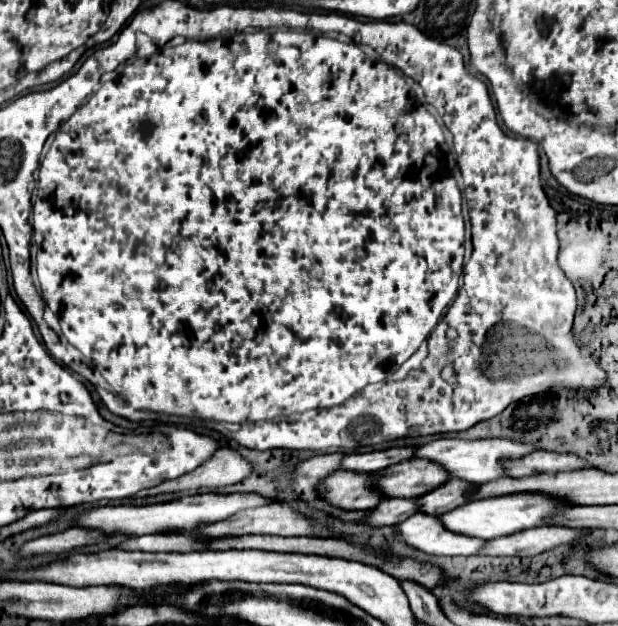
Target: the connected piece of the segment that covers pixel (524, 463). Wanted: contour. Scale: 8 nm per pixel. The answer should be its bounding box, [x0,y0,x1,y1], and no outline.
[505,452,587,478]

